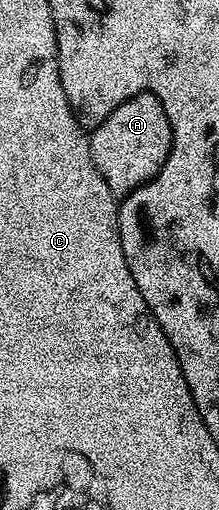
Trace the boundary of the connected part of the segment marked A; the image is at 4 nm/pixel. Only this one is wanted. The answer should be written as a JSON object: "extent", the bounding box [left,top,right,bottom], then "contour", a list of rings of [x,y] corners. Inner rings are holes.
{"extent":[89,91,173,197],"contour":[[[149,91],[121,103],[89,136],[92,160],[115,197],[127,196],[157,176],[173,146],[170,119],[162,102]]]}

